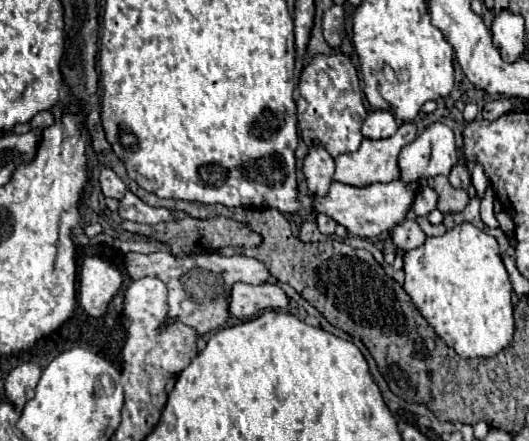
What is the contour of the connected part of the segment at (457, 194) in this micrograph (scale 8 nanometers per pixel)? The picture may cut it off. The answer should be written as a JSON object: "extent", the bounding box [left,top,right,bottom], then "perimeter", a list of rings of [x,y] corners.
{"extent":[428,177,468,213],"perimeter":[[[430,177],[428,185],[438,193],[438,209],[442,213],[460,213],[468,205],[468,193],[464,189],[454,189],[448,177]]]}

